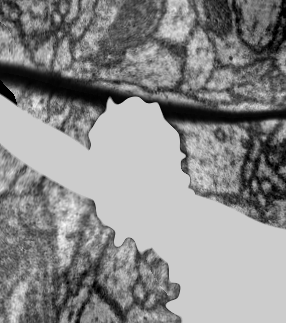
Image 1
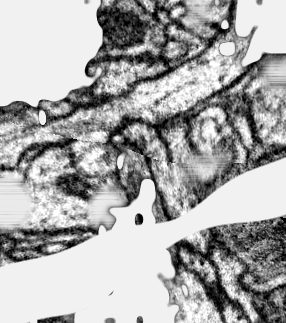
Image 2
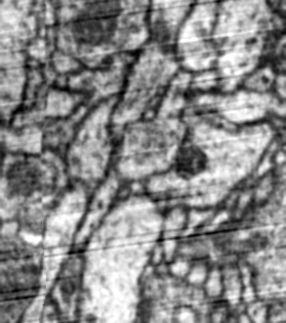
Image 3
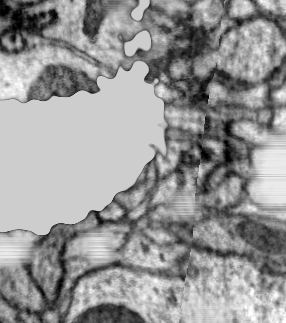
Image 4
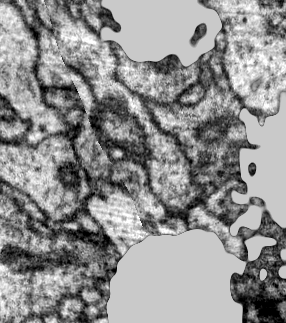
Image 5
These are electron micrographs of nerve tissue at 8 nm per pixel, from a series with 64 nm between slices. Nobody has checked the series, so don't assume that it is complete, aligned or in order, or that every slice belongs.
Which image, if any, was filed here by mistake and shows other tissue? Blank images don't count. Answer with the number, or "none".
4

